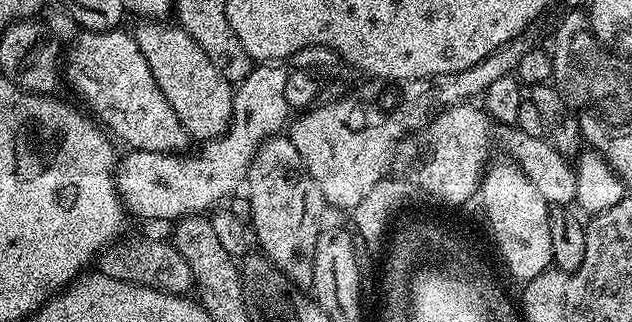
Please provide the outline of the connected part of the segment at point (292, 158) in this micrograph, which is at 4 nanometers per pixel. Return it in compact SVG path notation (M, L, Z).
M286 134L270 135L257 149L247 170L245 193L251 202L250 226L254 242L259 242L258 250L289 282L300 289L310 288L317 241L325 230L325 204L317 181L309 177L301 153L297 153L297 145Z

